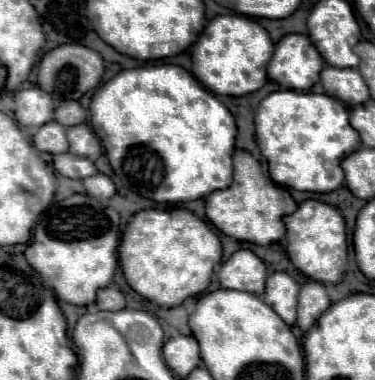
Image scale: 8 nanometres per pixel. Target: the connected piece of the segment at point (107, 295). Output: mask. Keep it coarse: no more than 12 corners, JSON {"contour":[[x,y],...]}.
{"contour":[[114,285],[98,291],[96,307],[118,311],[126,307]]}

